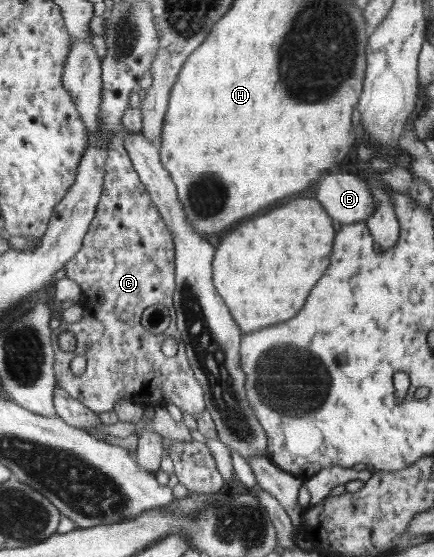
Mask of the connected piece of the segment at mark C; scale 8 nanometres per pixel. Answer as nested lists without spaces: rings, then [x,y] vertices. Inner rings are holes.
[[[115,136],[110,138],[108,142],[109,149],[109,158],[107,158],[105,170],[107,174],[105,176],[105,181],[103,181],[103,194],[96,212],[96,217],[91,223],[89,232],[84,238],[84,243],[82,249],[65,265],[64,270],[66,271],[66,276],[73,281],[79,284],[81,290],[85,294],[85,303],[84,308],[84,317],[83,320],[79,323],[70,324],[70,323],[61,323],[57,330],[54,330],[52,334],[52,339],[55,347],[55,372],[58,377],[58,384],[63,387],[69,394],[72,394],[73,398],[80,400],[85,406],[88,406],[91,410],[94,410],[96,413],[108,413],[122,401],[131,401],[134,403],[139,403],[143,406],[157,406],[159,404],[174,404],[177,406],[181,412],[186,412],[193,416],[195,420],[201,417],[201,414],[205,412],[207,408],[205,391],[203,386],[200,385],[199,379],[195,376],[195,371],[193,370],[190,358],[188,357],[187,351],[185,350],[184,344],[182,343],[182,334],[178,330],[177,317],[175,313],[172,315],[173,320],[171,322],[171,327],[161,334],[153,334],[151,331],[147,331],[145,326],[142,324],[142,316],[146,308],[153,306],[154,304],[164,304],[167,308],[170,308],[175,312],[174,308],[174,296],[177,289],[176,286],[176,273],[177,273],[177,262],[176,262],[176,244],[174,241],[174,234],[170,231],[170,226],[166,223],[166,219],[163,218],[163,215],[159,212],[158,206],[154,203],[154,199],[150,195],[150,190],[145,183],[142,182],[138,170],[135,170],[134,162],[126,149],[126,144],[124,143],[121,136]],[[71,331],[74,333],[76,338],[76,349],[71,352],[64,352],[60,350],[59,347],[59,338],[56,337],[57,333],[63,334],[63,332]],[[167,338],[175,339],[175,344],[177,350],[173,357],[167,357],[163,354],[163,344]],[[84,355],[87,360],[86,369],[84,373],[76,376],[71,372],[71,362],[75,356]]]

